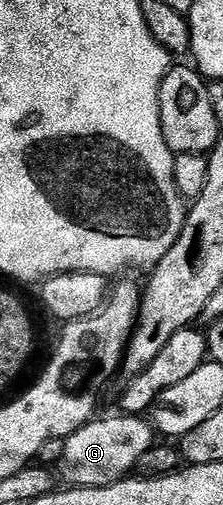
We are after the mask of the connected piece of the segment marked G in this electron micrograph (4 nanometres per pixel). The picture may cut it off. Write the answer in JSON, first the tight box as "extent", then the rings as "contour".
{"extent":[59,416,155,489],"contour":[[[116,416],[109,417],[106,421],[94,419],[65,438],[66,447],[59,464],[59,477],[66,486],[101,489],[128,478],[136,470],[143,451],[147,451],[155,443],[155,430],[144,416]]]}

